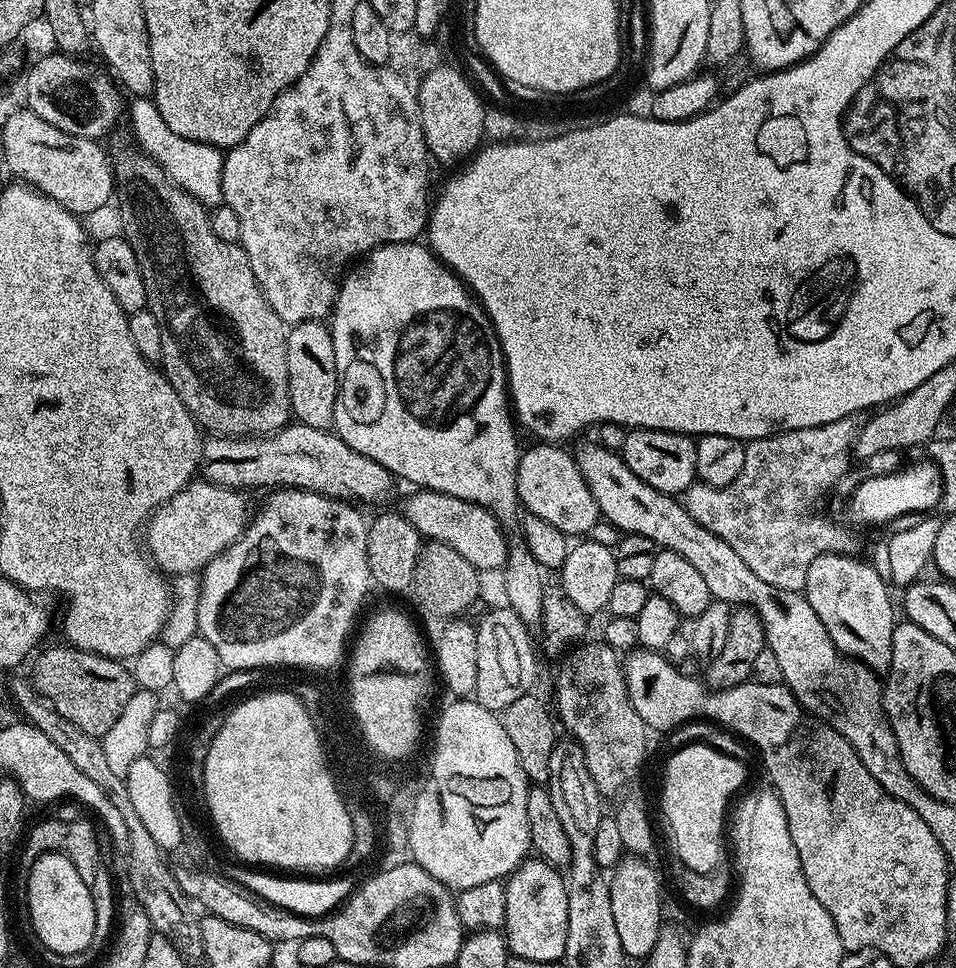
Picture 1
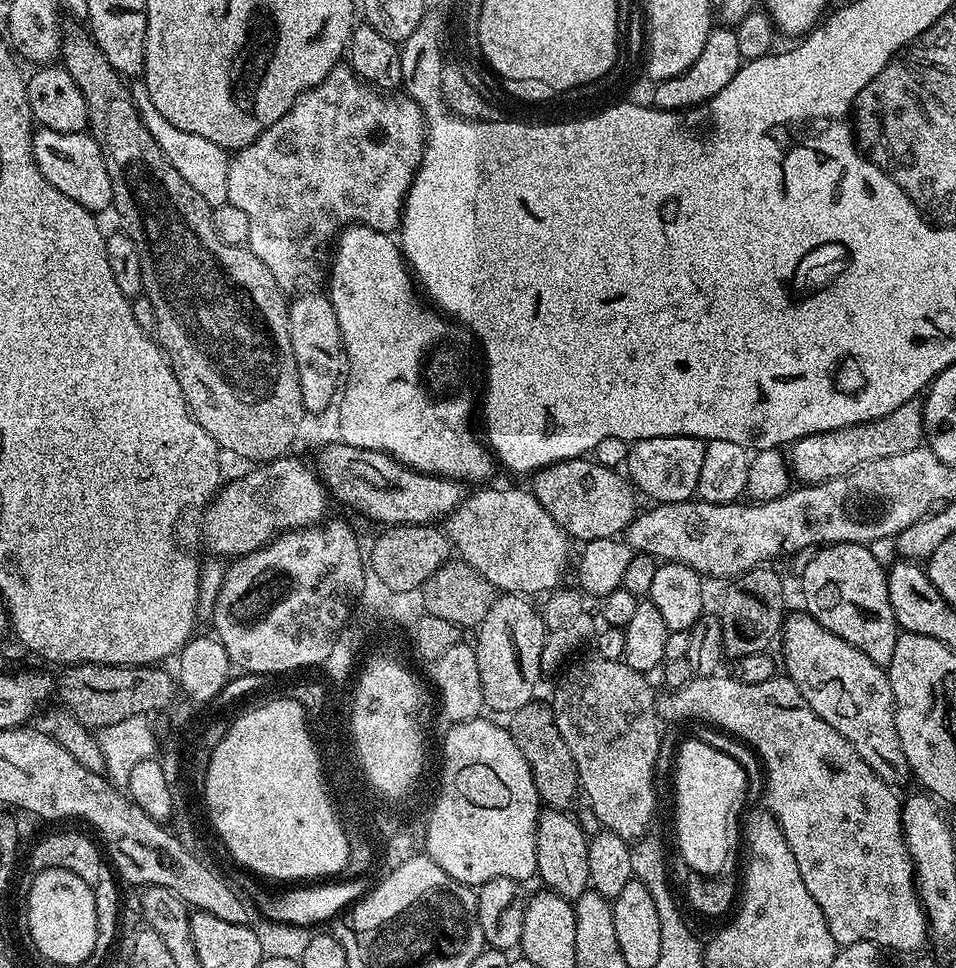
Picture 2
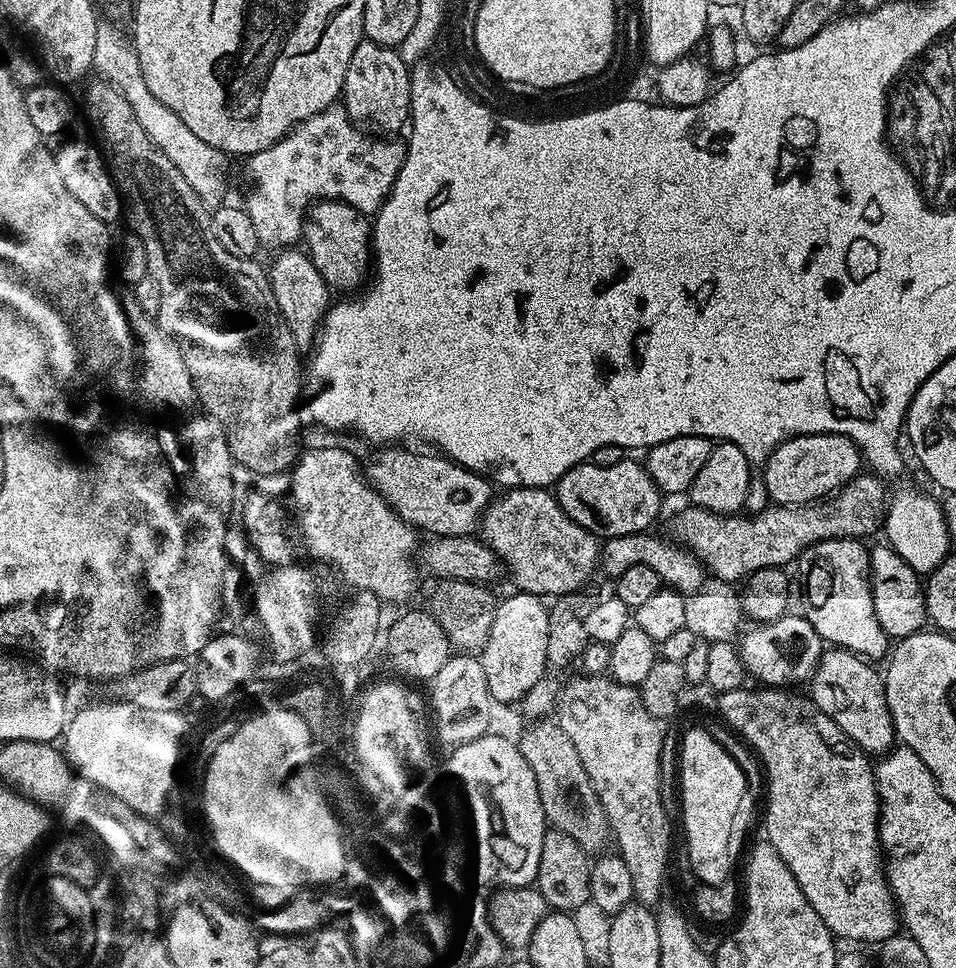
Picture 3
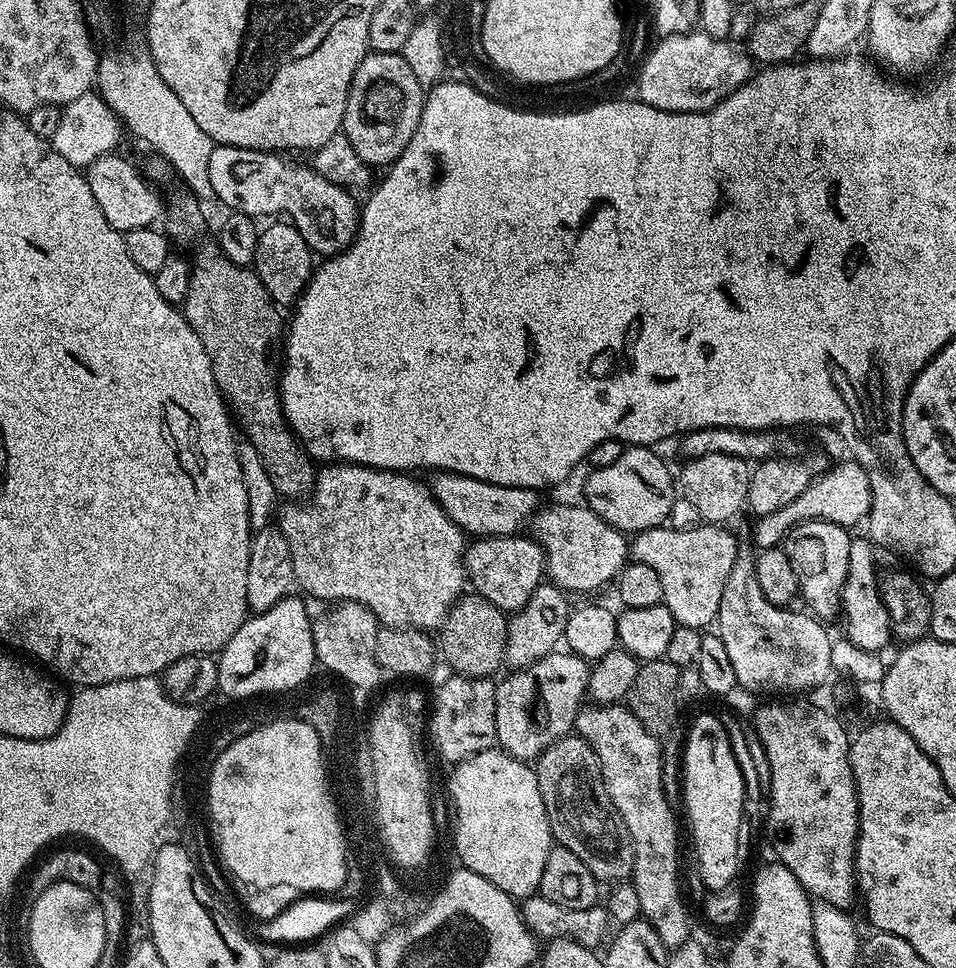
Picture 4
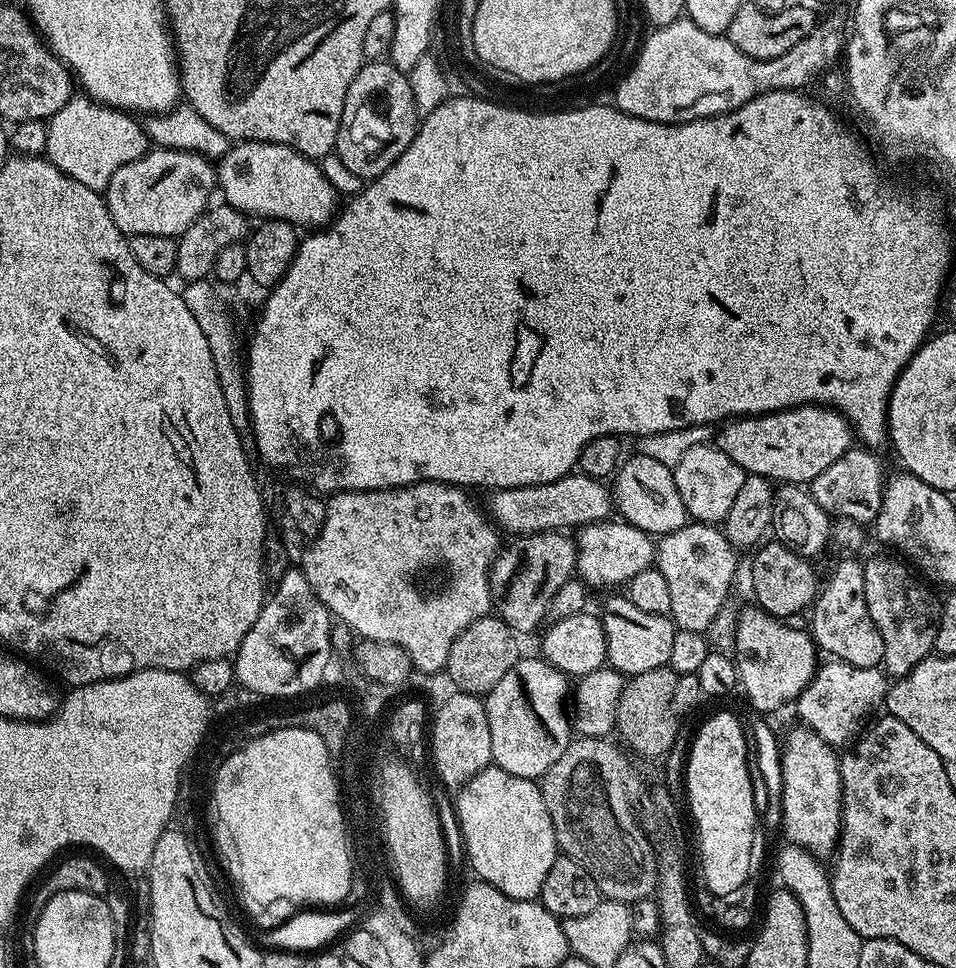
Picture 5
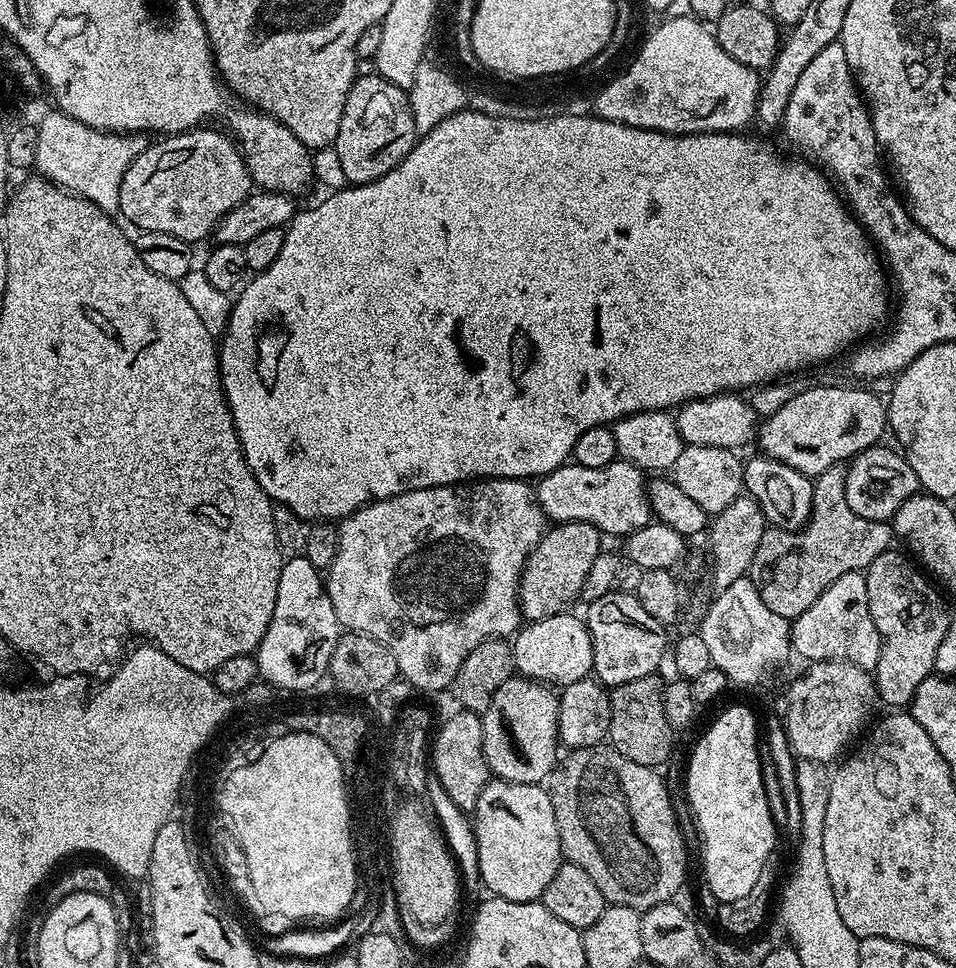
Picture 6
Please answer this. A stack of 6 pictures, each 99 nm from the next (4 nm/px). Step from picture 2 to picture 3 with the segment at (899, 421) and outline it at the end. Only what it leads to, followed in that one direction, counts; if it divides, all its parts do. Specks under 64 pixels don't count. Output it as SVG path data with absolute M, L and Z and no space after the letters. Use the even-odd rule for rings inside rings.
M836 432L795 436L782 442L767 460L764 467L767 492L778 506L799 507L815 503L839 491L859 475L863 462L863 455L855 442Z

